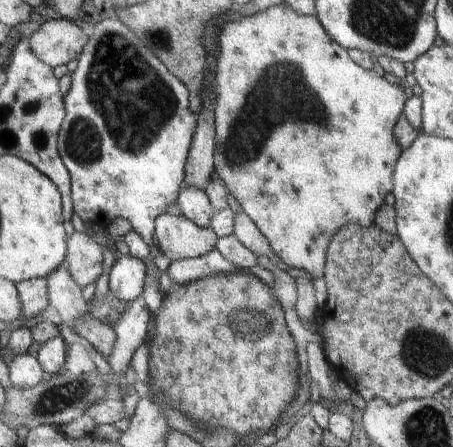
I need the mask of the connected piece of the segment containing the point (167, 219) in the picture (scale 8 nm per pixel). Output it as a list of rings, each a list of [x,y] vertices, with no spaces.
[[[166,213],[157,220],[156,240],[172,261],[179,261],[210,253],[218,244],[218,235],[186,215]]]

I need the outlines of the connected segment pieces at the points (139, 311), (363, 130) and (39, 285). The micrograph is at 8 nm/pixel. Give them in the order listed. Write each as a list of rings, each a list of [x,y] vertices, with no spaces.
[[[140,297],[129,303],[129,309],[122,317],[120,324],[115,326],[119,341],[114,354],[108,359],[116,374],[126,374],[138,348],[146,344],[150,320],[152,320],[152,309],[148,307],[146,299]]]
[[[286,3],[268,7],[235,21],[228,21],[222,26],[217,42],[220,52],[214,80],[216,91],[215,172],[284,263],[298,270],[306,270],[313,280],[323,278],[327,259],[326,251],[334,235],[350,223],[363,227],[372,226],[375,222],[375,212],[384,204],[386,194],[393,189],[394,167],[403,151],[396,142],[393,130],[403,113],[404,102],[408,99],[404,91],[407,84],[404,81],[396,81],[387,77],[386,74],[382,76],[373,68],[366,70],[356,65],[348,51],[330,38],[318,17],[299,15]]]
[[[48,278],[22,281],[17,285],[24,301],[24,318],[38,316],[38,314],[42,315],[50,306],[53,306]]]

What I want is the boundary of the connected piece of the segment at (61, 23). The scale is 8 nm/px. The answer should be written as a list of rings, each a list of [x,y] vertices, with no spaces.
[[[62,17],[46,21],[30,40],[36,54],[56,68],[80,60],[91,36],[76,21]]]

